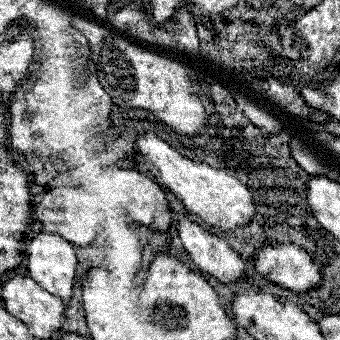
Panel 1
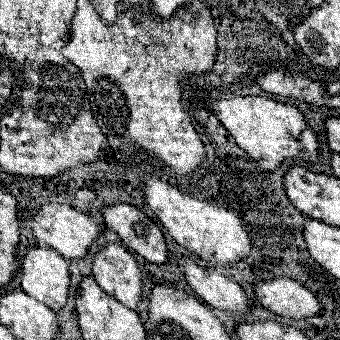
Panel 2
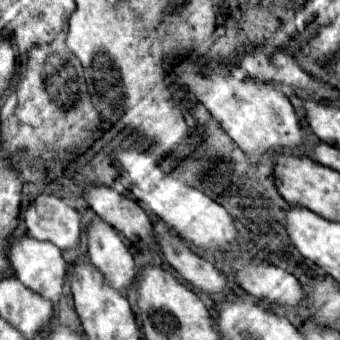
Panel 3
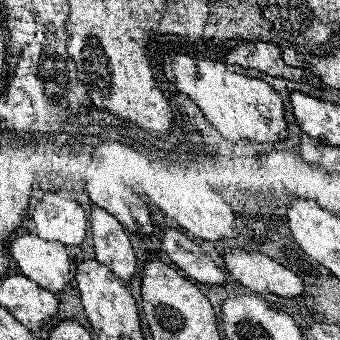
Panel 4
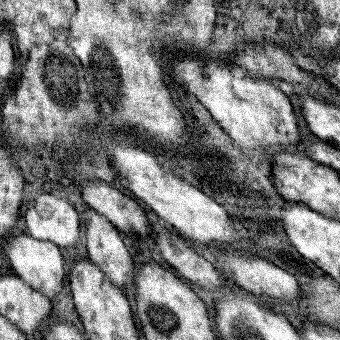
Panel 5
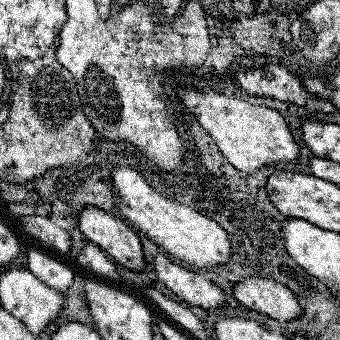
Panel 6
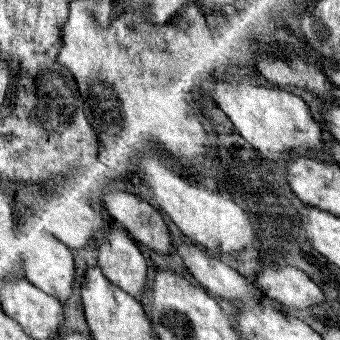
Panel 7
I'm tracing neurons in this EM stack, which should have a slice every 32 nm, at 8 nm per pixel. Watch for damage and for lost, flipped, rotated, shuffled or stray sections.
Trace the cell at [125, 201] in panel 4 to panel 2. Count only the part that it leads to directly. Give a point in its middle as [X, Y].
[143, 237]

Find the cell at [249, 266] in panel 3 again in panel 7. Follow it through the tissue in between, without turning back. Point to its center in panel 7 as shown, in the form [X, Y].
[294, 288]

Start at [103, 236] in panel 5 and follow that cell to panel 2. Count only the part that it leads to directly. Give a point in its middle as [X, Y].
[115, 270]

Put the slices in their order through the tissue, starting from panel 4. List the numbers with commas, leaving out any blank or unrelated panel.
4, 5, 3, 6, 1, 7, 2

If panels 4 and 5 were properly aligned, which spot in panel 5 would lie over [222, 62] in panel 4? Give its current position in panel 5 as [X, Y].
[229, 63]

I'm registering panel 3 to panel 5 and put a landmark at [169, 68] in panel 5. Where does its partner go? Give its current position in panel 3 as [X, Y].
[169, 68]

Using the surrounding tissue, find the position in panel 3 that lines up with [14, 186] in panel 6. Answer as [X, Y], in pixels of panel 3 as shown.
[27, 167]

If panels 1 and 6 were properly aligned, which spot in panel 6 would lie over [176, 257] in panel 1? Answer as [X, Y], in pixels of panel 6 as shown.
[159, 294]

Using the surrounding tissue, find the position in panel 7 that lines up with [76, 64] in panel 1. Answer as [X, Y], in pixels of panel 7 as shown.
[64, 97]

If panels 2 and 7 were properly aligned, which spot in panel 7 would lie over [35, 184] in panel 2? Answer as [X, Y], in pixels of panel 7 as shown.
[29, 192]

